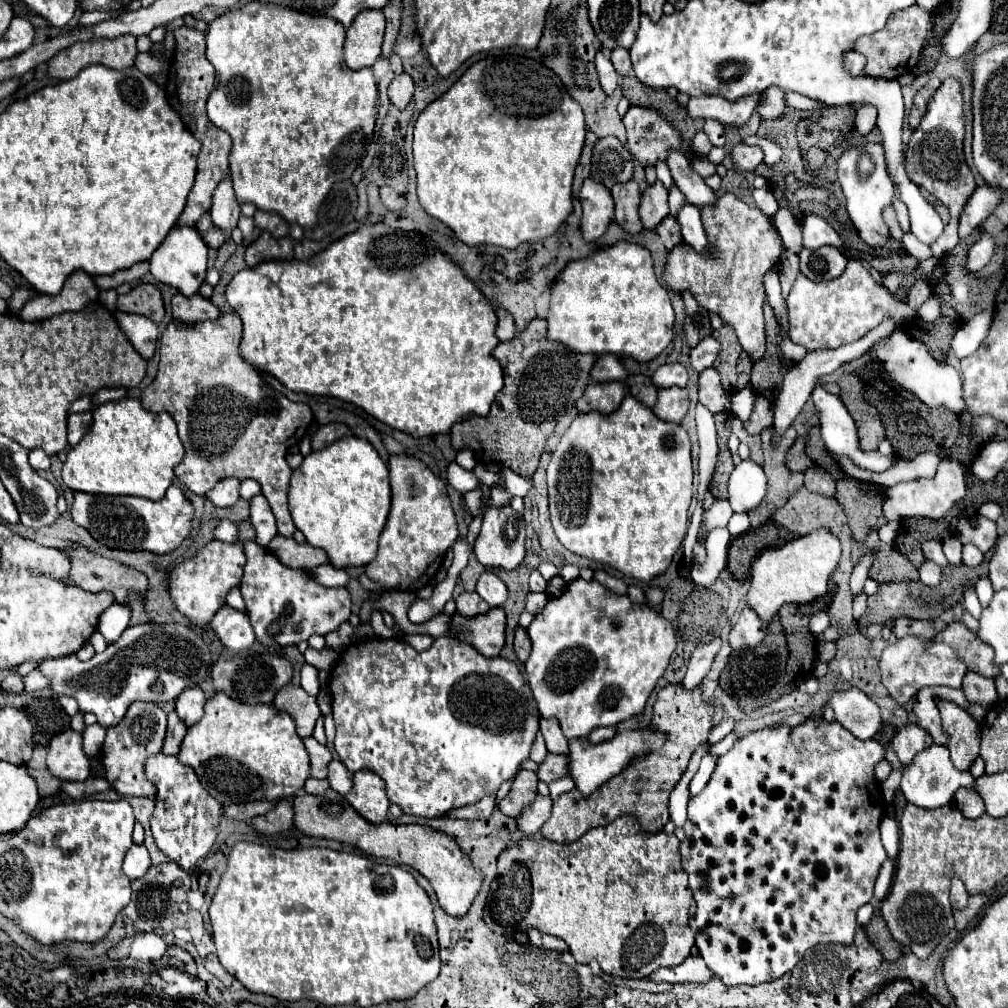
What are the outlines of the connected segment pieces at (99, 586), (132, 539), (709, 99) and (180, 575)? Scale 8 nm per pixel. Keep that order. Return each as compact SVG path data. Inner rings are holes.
M72 543L70 547L64 547L66 551L66 557L70 559L70 571L66 575L66 583L70 585L76 585L76 587L82 587L90 593L100 593L100 591L108 591L114 595L116 603L120 605L126 605L126 601L130 599L130 595L146 595L148 593L148 577L132 567L126 567L114 559L106 559L98 553L92 553L88 551L84 545L78 545L78 543Z
M170 485L164 499L150 501L142 497L110 497L110 495L88 495L76 493L70 507L72 519L90 531L96 541L102 541L110 549L122 551L150 551L156 555L172 553L192 529L194 507L184 491Z
M752 93L748 97L740 97L736 101L728 101L720 95L700 95L700 97L690 97L688 101L688 113L692 117L702 117L702 119L716 119L722 125L732 125L740 127L746 125L748 117L754 113L762 93Z
M208 543L198 555L178 563L170 573L170 595L176 601L176 607L192 623L206 625L212 621L214 613L226 603L226 595L232 587L240 585L242 567L246 563L240 543Z

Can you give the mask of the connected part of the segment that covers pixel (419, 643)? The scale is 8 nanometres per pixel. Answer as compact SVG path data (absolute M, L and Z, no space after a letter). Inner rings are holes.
M406 635L404 637L416 651L426 651L432 645L432 637L430 635Z

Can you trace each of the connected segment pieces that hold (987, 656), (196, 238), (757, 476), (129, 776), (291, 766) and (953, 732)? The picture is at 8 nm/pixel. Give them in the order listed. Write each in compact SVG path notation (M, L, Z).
M950 623L936 635L936 641L954 647L970 671L976 671L984 677L1000 675L1000 667L992 665L992 649L988 649L988 645L984 645L964 623Z
M176 225L172 233L162 241L162 245L152 253L150 257L150 273L156 277L156 281L176 287L182 295L192 297L198 293L200 285L206 281L206 263L208 263L208 245L200 237L196 225Z
M742 461L730 475L728 501L734 513L748 513L766 495L764 469L754 461Z
M136 701L124 719L106 729L106 741L104 741L104 769L106 779L110 781L112 789L116 789L120 795L132 795L132 797L150 797L156 795L156 787L146 779L144 773L144 761L156 753L162 751L162 741L166 733L166 713L152 703L140 703Z
M216 693L206 701L204 717L200 723L188 727L178 759L196 771L202 787L222 805L246 801L278 801L294 797L310 777L310 757L304 749L302 739L296 735L294 719L272 705L244 705L232 701L226 693Z
M936 699L936 705L942 715L944 731L950 737L948 749L952 763L960 771L968 771L972 761L980 753L980 725L954 701Z

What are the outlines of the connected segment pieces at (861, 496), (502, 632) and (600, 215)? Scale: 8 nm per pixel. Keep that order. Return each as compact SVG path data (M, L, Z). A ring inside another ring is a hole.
M844 475L836 485L834 497L840 501L846 517L848 517L852 535L858 543L864 541L864 537L870 529L878 529L886 523L884 515L882 515L884 499L874 489L864 487L860 481Z
M502 607L490 609L480 617L452 615L450 637L480 649L484 657L496 657L506 641L506 613Z
M586 179L580 189L580 203L582 203L582 235L588 243L600 239L614 219L614 201L610 191L600 185L598 181Z

